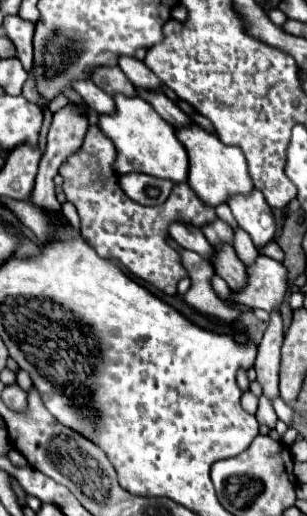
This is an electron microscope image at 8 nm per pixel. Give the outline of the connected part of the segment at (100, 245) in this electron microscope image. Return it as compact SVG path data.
M91 125L87 135L85 135L85 141L81 145L81 149L77 153L73 153L63 165L61 165L61 171L59 175L65 179L63 181L63 193L67 195L67 201L71 201L75 207L77 207L77 213L79 213L79 219L81 219L81 237L105 259L117 259L119 263L123 263L135 277L155 285L157 289L161 289L163 293L167 295L175 295L177 293L177 283L187 277L187 269L183 267L181 263L181 255L169 247L167 239L169 239L169 225L173 221L177 223L185 223L185 225L193 225L193 227L205 227L209 223L213 223L217 219L215 211L205 207L195 195L193 191L189 189L187 183L183 185L174 185L172 192L168 199L162 205L157 207L145 207L145 205L139 205L139 203L133 203L125 193L123 189L119 187L119 179L117 179L117 173L115 173L115 163L117 159L117 151L115 151L115 145L109 137L103 135L103 131L97 127L97 125Z

